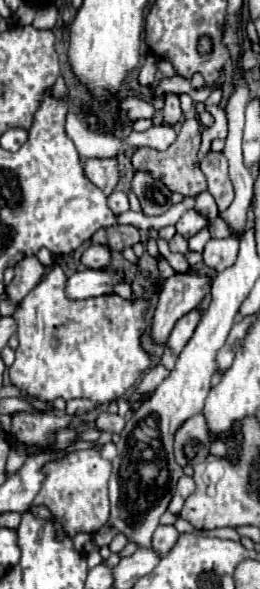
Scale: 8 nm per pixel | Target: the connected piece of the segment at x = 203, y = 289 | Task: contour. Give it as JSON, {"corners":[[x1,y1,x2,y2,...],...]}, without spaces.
{"corners":[[174,274,166,280,164,290,158,296,158,306,152,322,152,340,164,344,174,324,196,308,204,294,210,292,210,280,196,274]]}

